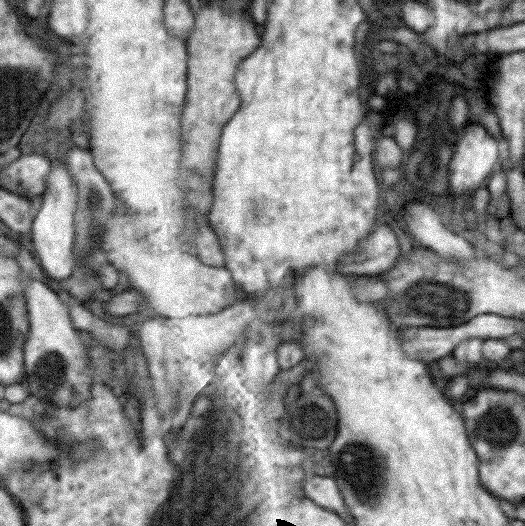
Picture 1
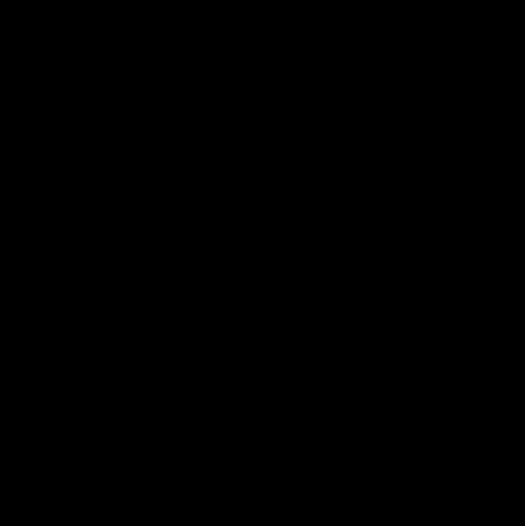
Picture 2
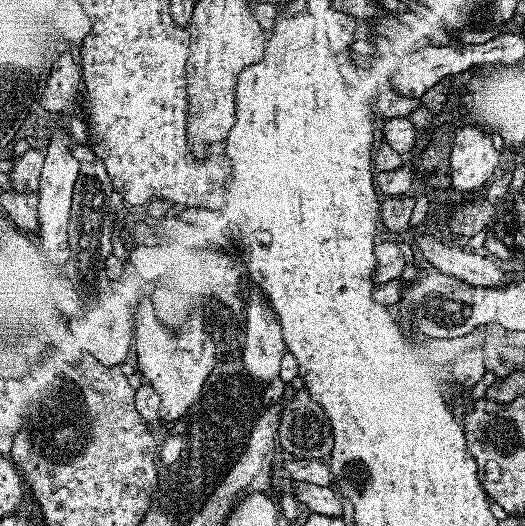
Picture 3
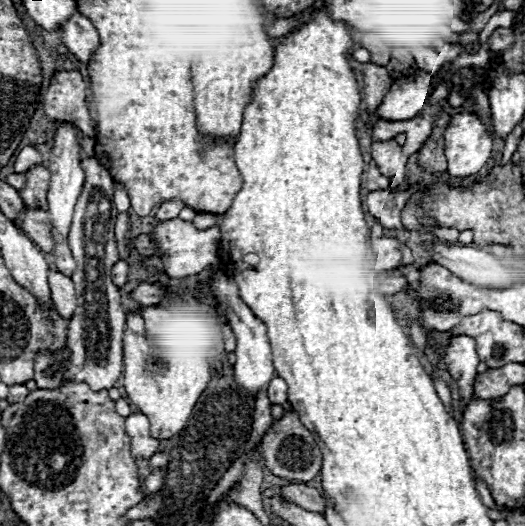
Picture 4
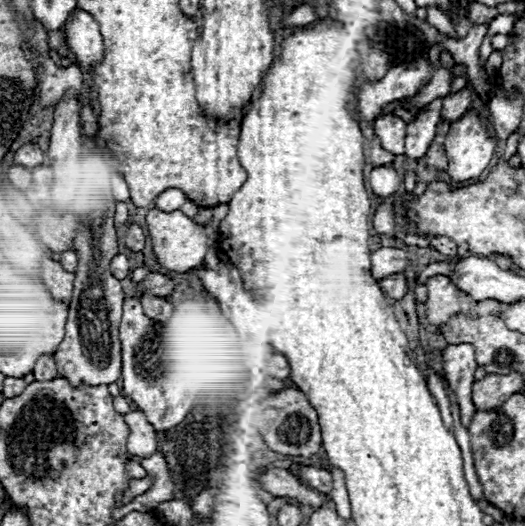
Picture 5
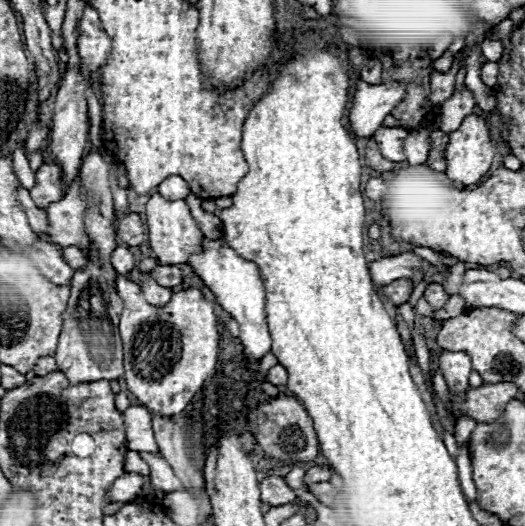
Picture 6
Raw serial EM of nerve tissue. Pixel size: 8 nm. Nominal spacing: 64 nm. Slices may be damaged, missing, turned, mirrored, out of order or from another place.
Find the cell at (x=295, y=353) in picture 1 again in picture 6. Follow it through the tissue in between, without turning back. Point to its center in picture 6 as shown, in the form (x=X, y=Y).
(x=278, y=376)

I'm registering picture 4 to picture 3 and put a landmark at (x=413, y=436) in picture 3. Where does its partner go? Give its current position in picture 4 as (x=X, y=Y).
(x=407, y=428)

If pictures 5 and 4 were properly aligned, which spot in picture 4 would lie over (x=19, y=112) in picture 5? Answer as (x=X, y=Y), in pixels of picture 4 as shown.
(x=19, y=119)

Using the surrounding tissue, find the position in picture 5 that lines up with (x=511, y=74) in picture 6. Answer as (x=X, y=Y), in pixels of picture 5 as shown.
(x=513, y=66)

